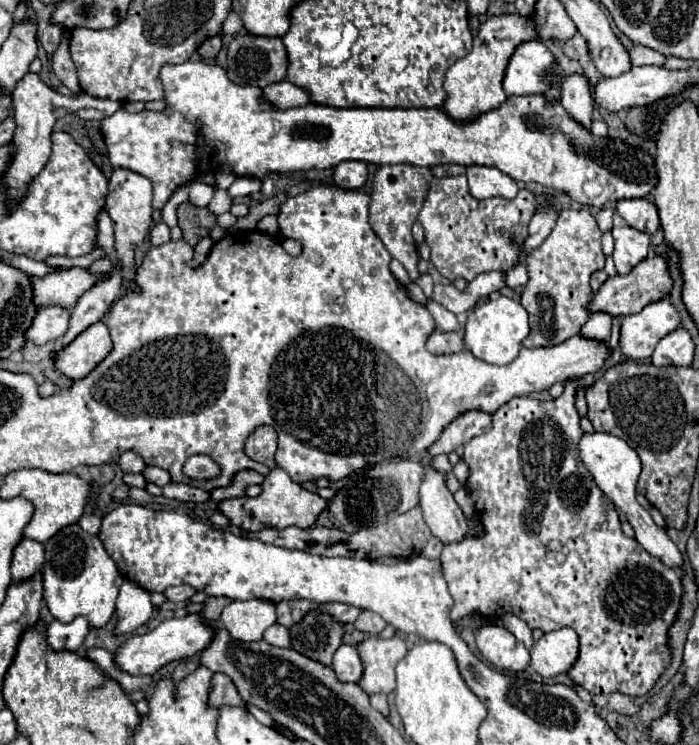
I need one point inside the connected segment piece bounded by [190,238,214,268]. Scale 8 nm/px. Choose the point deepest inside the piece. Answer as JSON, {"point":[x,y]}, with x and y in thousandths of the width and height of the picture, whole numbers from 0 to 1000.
{"point":[290,332]}

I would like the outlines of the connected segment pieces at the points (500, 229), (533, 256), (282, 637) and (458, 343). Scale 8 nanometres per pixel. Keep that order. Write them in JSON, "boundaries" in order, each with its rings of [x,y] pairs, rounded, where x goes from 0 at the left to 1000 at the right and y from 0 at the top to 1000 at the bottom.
{"boundaries":[[[[667,236],[621,239],[609,271],[598,287],[609,328],[618,336],[615,352],[641,376],[678,376],[692,365],[732,362],[755,319],[755,301],[767,285],[767,263],[758,255],[741,255],[735,268],[701,266],[681,268],[670,258]]],[[[801,282],[798,298],[790,306],[787,317],[775,325],[773,333],[761,336],[750,357],[755,362],[755,379],[747,389],[744,408],[758,421],[758,448],[747,459],[753,467],[793,464],[815,451],[824,451],[830,440],[844,427],[844,405],[850,392],[844,387],[844,370],[853,362],[864,360],[864,341],[858,328],[861,311],[850,290],[841,282]]],[[[389,838],[389,843],[383,843],[378,848],[378,859],[389,867],[398,867],[398,870],[412,870],[415,867],[415,851],[412,851],[412,843],[401,840],[401,838]]],[[[621,443],[609,459],[612,472],[618,475],[649,475],[664,470],[661,459],[661,446],[629,446]]]]}

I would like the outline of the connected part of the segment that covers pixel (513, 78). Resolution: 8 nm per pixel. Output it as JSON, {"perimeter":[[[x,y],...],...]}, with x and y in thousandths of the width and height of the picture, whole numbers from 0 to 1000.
{"perimeter":[[[755,56],[738,64],[721,102],[721,123],[727,129],[778,126],[795,113],[793,72],[778,56]]]}

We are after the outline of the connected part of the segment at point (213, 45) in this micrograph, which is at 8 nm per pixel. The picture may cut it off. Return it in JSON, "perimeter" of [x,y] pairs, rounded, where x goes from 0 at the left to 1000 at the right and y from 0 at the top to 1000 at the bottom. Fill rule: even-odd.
{"perimeter":[[[303,48],[303,51],[298,51],[298,54],[283,64],[283,72],[286,72],[292,81],[306,81],[315,67],[318,67],[318,51],[315,51],[315,48]]]}

